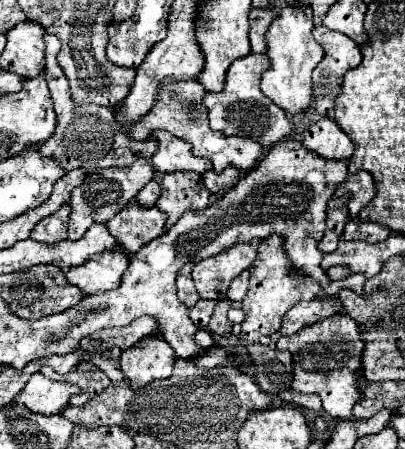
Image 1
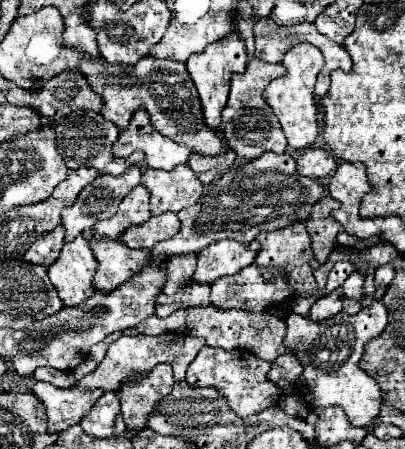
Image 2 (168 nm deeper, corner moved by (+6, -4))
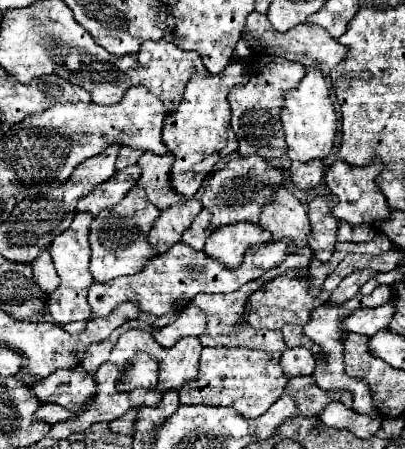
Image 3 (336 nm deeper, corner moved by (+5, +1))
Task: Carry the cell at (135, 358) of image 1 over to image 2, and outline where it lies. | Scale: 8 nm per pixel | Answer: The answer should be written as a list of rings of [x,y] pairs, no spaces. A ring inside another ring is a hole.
[[[160,363],[150,371],[150,375],[136,375],[118,391],[128,431],[146,427],[146,417],[152,413],[156,401],[172,391],[172,385],[172,367],[168,363]]]

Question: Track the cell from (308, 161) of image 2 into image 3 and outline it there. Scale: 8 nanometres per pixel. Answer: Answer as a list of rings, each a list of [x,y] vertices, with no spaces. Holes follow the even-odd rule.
[[[321,160],[293,162],[289,168],[291,184],[299,190],[309,190],[309,188],[319,186],[319,182],[323,180],[323,174],[325,174],[325,166]]]

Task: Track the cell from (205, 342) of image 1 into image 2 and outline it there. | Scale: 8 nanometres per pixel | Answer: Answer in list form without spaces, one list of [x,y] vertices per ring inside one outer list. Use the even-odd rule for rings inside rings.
[[[124,335],[108,347],[106,357],[98,363],[98,367],[92,373],[88,373],[80,381],[80,385],[74,385],[70,389],[60,389],[50,383],[36,381],[32,391],[34,391],[36,399],[42,401],[42,405],[44,405],[44,411],[48,417],[48,429],[52,429],[52,433],[60,433],[60,431],[80,423],[82,415],[86,415],[92,409],[92,405],[96,403],[96,399],[102,393],[118,391],[128,377],[132,377],[136,373],[148,373],[158,363],[172,365],[176,381],[184,379],[184,373],[186,373],[190,361],[194,361],[194,357],[202,349],[202,345],[206,345],[204,339],[190,337],[190,335],[158,335],[158,337],[142,337],[142,335],[126,337]]]

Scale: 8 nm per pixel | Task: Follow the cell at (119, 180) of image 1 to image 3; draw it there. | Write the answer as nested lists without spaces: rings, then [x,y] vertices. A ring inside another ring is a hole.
[[[129,166],[125,170],[117,170],[107,182],[95,186],[85,198],[77,202],[77,212],[91,212],[97,216],[101,210],[107,210],[121,202],[121,198],[131,190],[139,180],[139,166]]]

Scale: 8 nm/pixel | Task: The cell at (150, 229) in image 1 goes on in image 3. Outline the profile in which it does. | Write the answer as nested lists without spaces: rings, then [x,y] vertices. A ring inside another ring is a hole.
[[[191,198],[183,202],[183,206],[171,206],[171,210],[163,210],[157,218],[153,230],[149,232],[149,244],[157,250],[169,250],[173,244],[181,242],[183,232],[191,226],[193,218],[203,210],[201,202]]]

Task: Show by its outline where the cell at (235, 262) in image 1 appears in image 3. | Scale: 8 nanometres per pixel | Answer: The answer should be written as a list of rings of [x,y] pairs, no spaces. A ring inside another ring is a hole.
[[[239,222],[231,226],[221,226],[219,230],[213,230],[211,236],[205,242],[207,256],[221,260],[225,266],[235,268],[243,262],[245,250],[253,244],[269,242],[271,234],[263,230],[259,224],[251,222]]]

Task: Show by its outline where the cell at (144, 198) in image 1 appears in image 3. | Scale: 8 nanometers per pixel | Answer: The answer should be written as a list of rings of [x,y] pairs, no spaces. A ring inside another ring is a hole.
[[[133,186],[117,206],[99,212],[93,218],[89,232],[91,244],[89,272],[95,282],[109,282],[119,276],[137,274],[139,270],[143,270],[143,266],[147,266],[149,258],[155,258],[155,254],[159,254],[147,242],[147,234],[159,214],[161,210],[157,206],[151,206],[151,202],[147,202],[145,192],[139,186]]]

